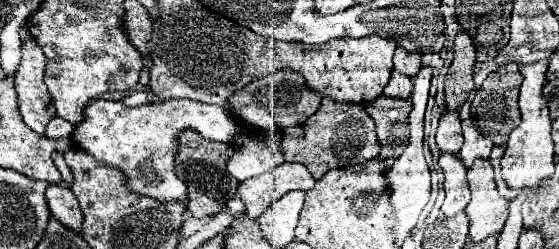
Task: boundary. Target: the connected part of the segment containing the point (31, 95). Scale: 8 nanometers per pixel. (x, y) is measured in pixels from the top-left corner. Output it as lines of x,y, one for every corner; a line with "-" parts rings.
32,36
22,40
22,60
16,72
18,106
24,122
40,136
44,136
46,124
56,116
52,98
44,84
46,58

